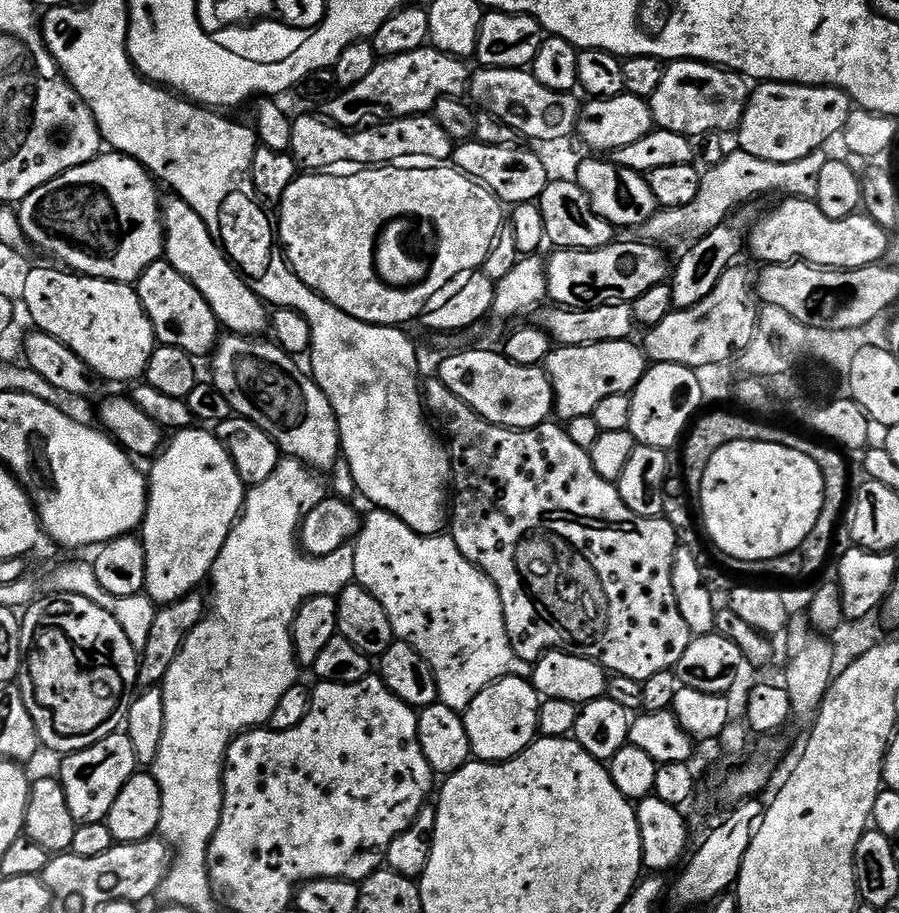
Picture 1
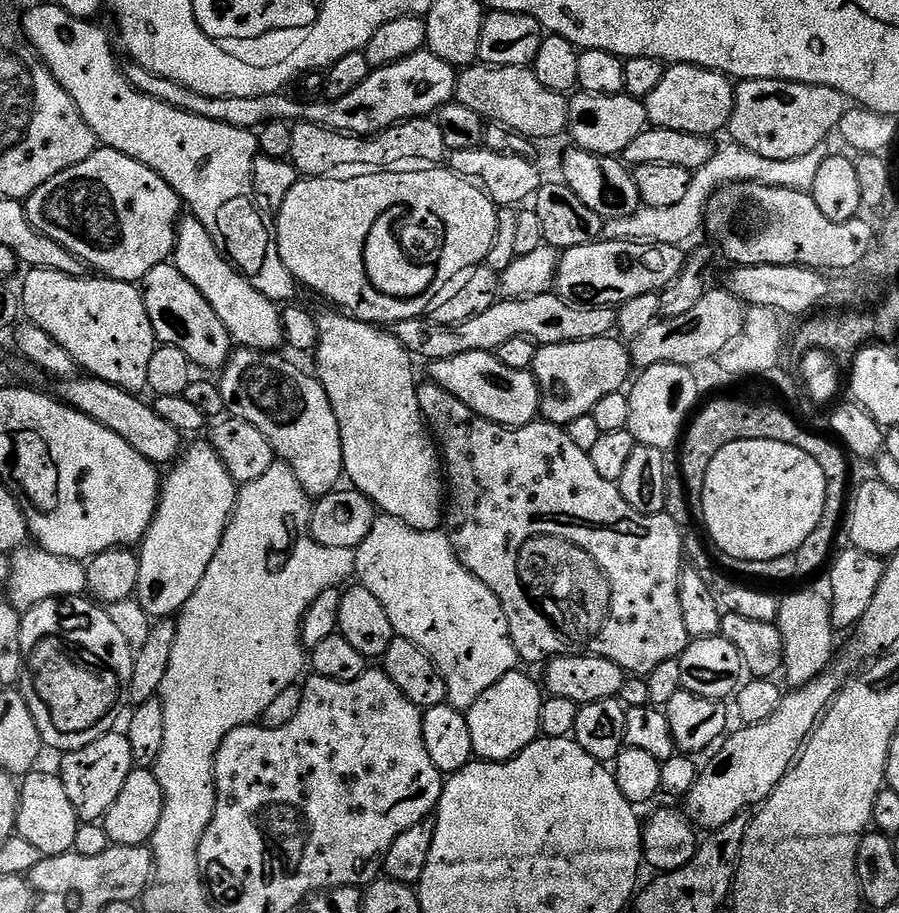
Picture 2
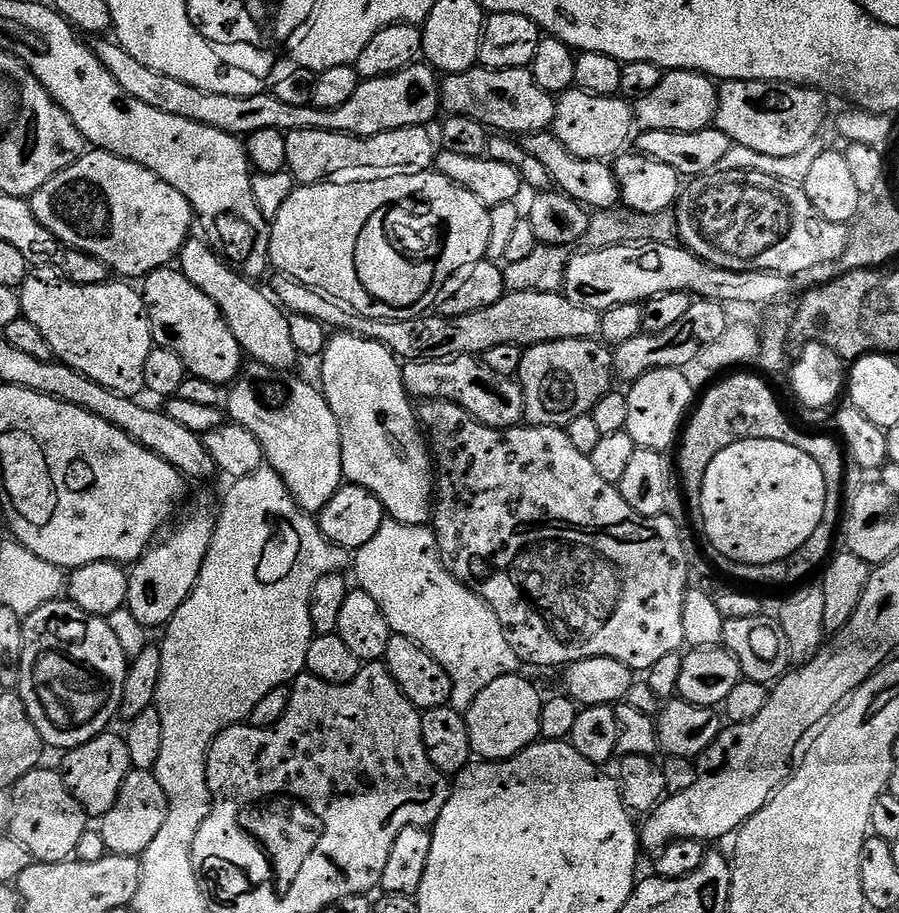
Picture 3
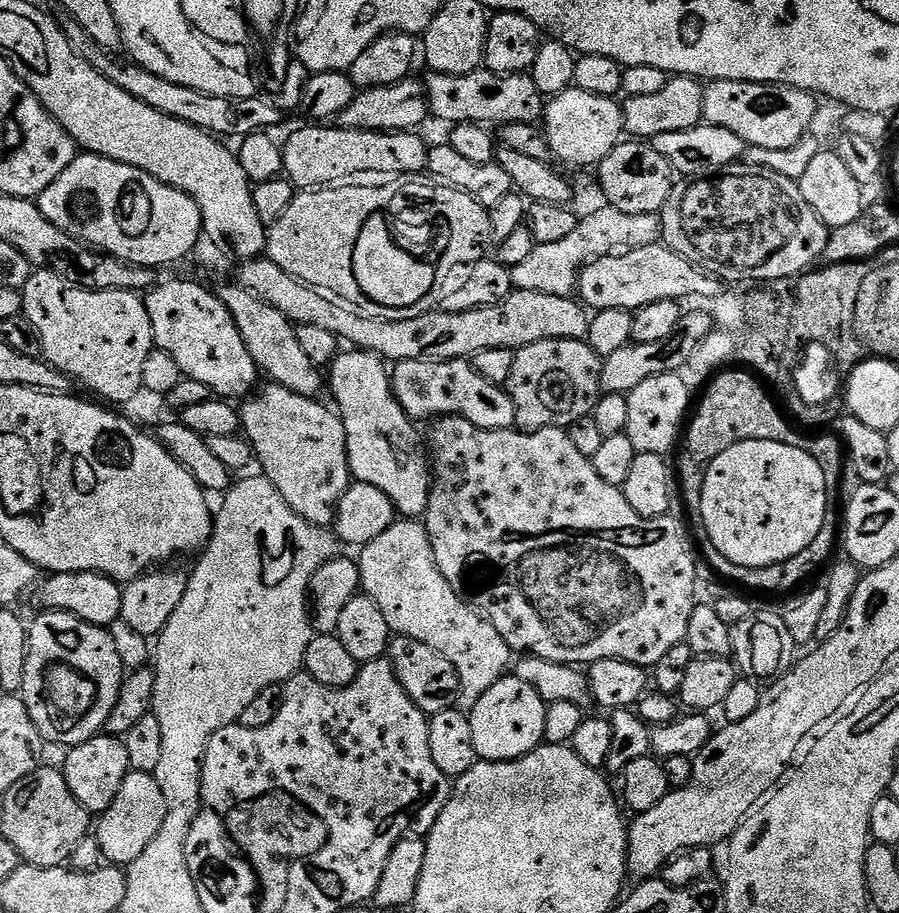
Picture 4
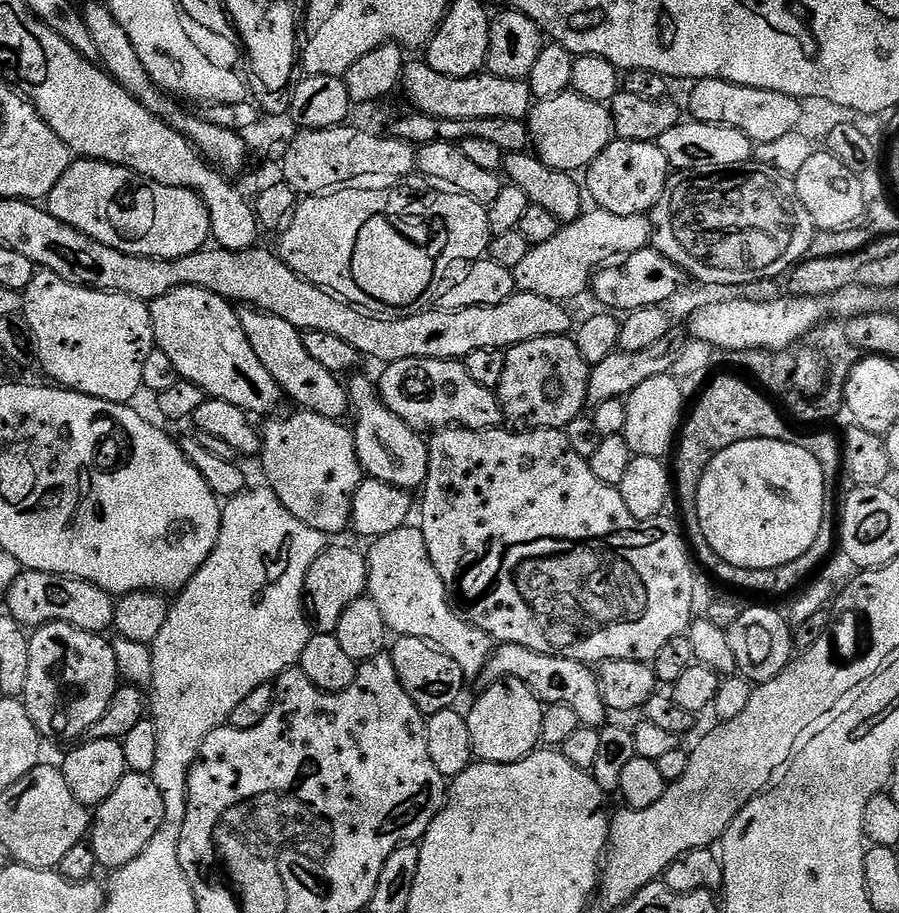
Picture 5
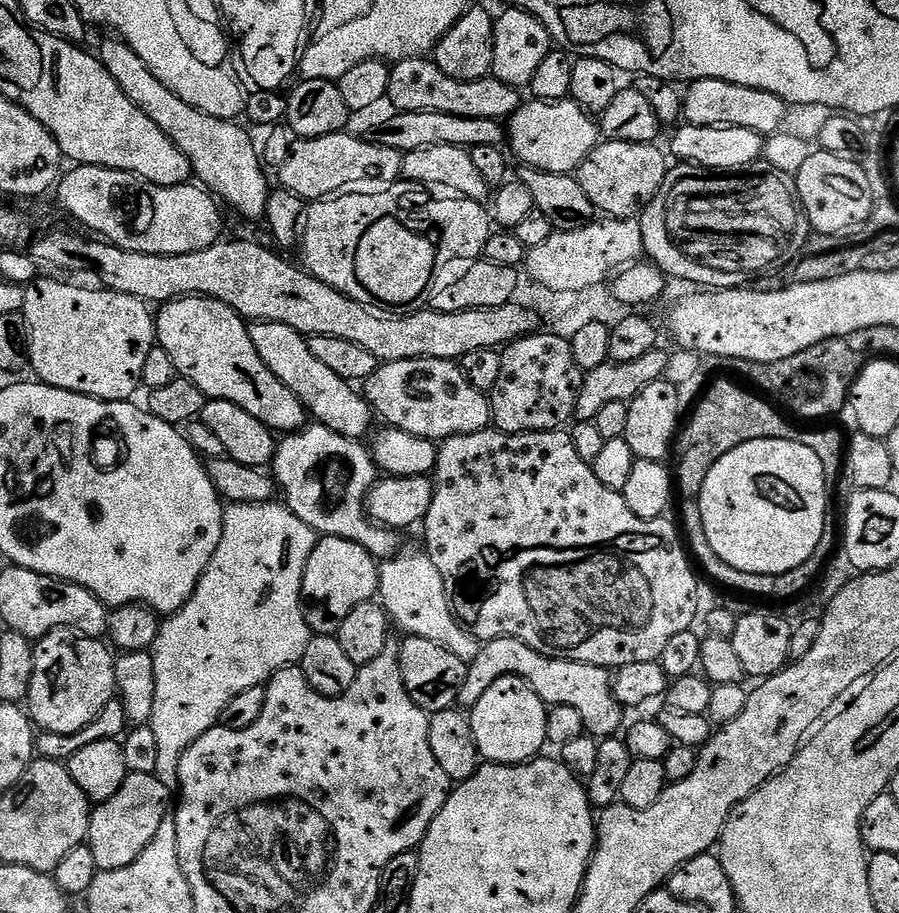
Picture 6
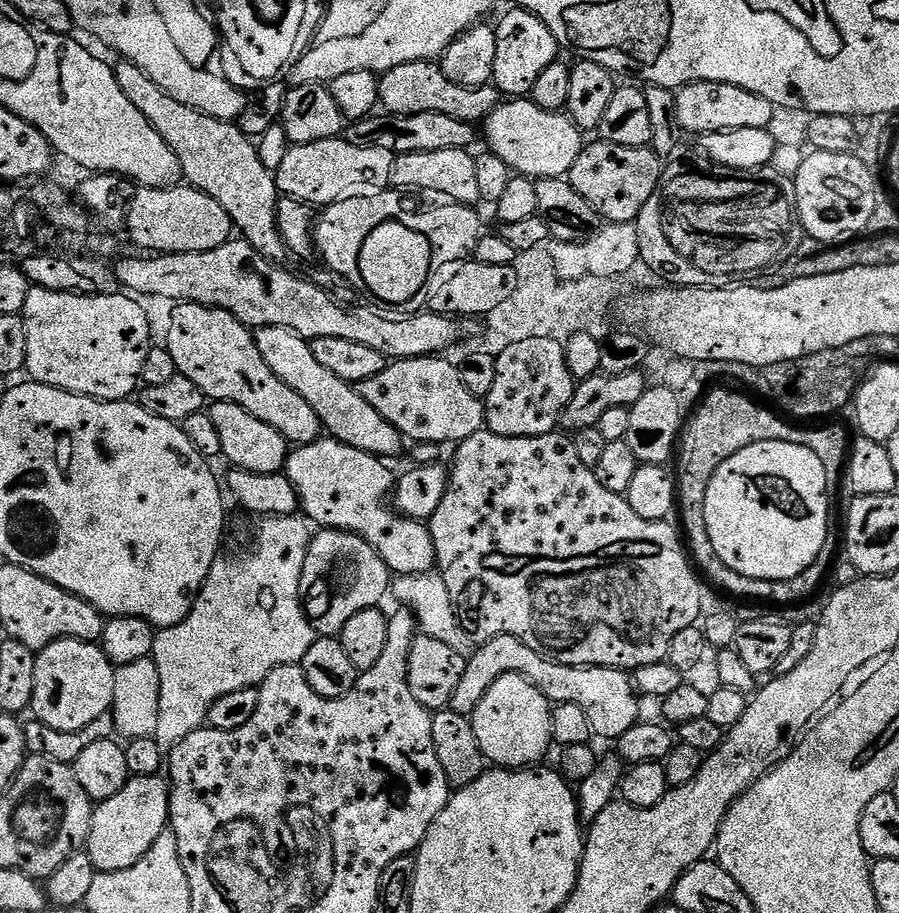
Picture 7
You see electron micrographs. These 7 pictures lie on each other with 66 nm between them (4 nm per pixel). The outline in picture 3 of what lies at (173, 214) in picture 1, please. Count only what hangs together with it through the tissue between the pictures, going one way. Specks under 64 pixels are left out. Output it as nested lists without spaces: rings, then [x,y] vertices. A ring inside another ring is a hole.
[[[188,239],[180,251],[179,271],[216,303],[234,338],[238,338],[245,357],[251,358],[257,364],[277,368],[279,372],[295,369],[298,353],[294,350],[294,342],[290,338],[290,322],[285,309],[267,291],[264,293],[259,288],[259,283],[240,275],[227,260],[217,255],[207,239],[196,239]]]

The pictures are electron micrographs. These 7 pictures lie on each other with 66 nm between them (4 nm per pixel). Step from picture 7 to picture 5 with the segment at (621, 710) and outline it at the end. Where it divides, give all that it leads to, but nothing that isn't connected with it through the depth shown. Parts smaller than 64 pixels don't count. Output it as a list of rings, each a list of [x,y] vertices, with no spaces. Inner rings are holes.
[[[500,644],[488,667],[485,668],[482,680],[485,685],[496,684],[500,680],[520,680],[532,688],[541,704],[570,706],[570,710],[578,714],[580,723],[585,728],[599,730],[605,727],[610,716],[609,708],[604,704],[599,675],[589,665],[570,658],[547,656],[517,644]]]

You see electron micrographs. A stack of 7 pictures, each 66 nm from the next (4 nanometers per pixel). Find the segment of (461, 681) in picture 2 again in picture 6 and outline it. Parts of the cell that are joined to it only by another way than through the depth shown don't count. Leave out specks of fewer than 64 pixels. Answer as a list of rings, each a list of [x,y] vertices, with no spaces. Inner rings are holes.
[[[401,551],[392,557],[391,560],[383,561],[380,564],[380,591],[378,593],[379,603],[388,614],[388,619],[393,625],[401,628],[401,633],[418,638],[430,638],[430,642],[438,642],[450,654],[458,654],[466,662],[475,660],[480,652],[481,641],[473,638],[470,633],[460,625],[456,615],[452,613],[452,607],[448,605],[446,586],[442,582],[442,574],[438,574],[438,566],[429,558],[427,551],[420,552]]]

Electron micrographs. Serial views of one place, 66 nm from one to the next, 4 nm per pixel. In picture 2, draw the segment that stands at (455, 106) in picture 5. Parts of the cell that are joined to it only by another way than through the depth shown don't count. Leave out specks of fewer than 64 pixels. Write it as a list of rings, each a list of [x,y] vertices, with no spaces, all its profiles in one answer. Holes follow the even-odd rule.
[[[477,62],[463,69],[456,78],[455,103],[474,110],[485,122],[498,124],[531,142],[552,140],[568,130],[569,97],[563,92],[546,90],[542,82],[527,68],[494,68]]]

